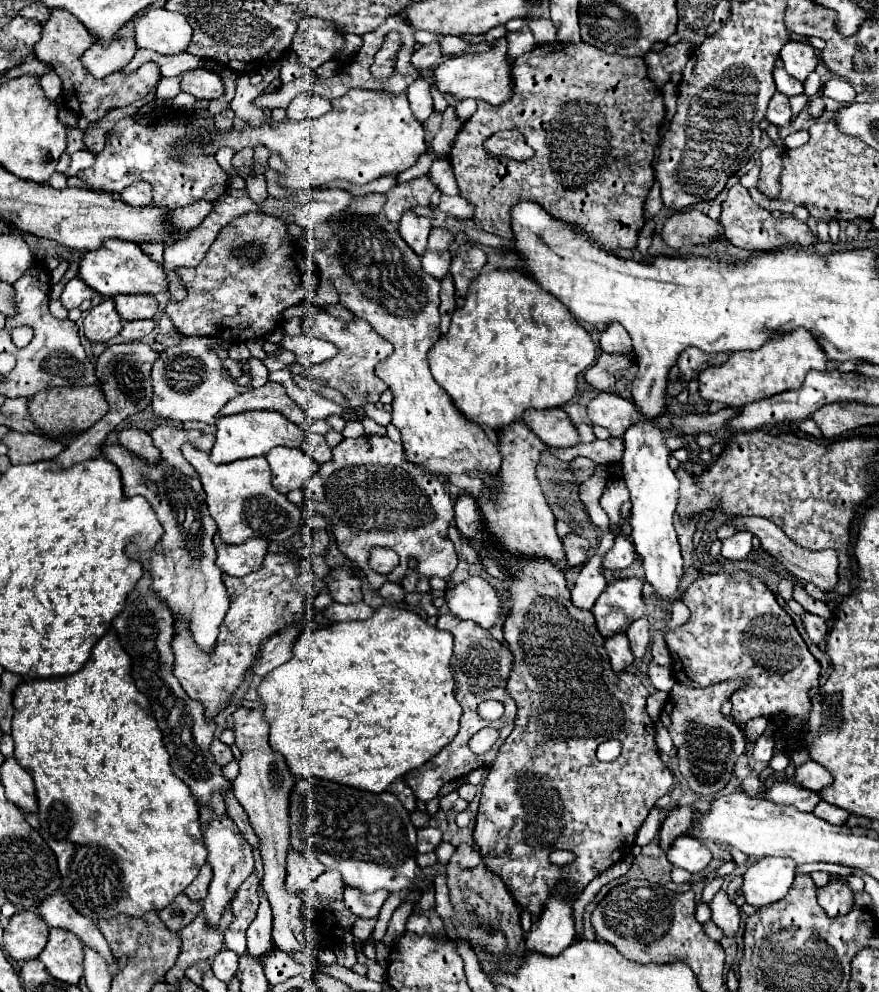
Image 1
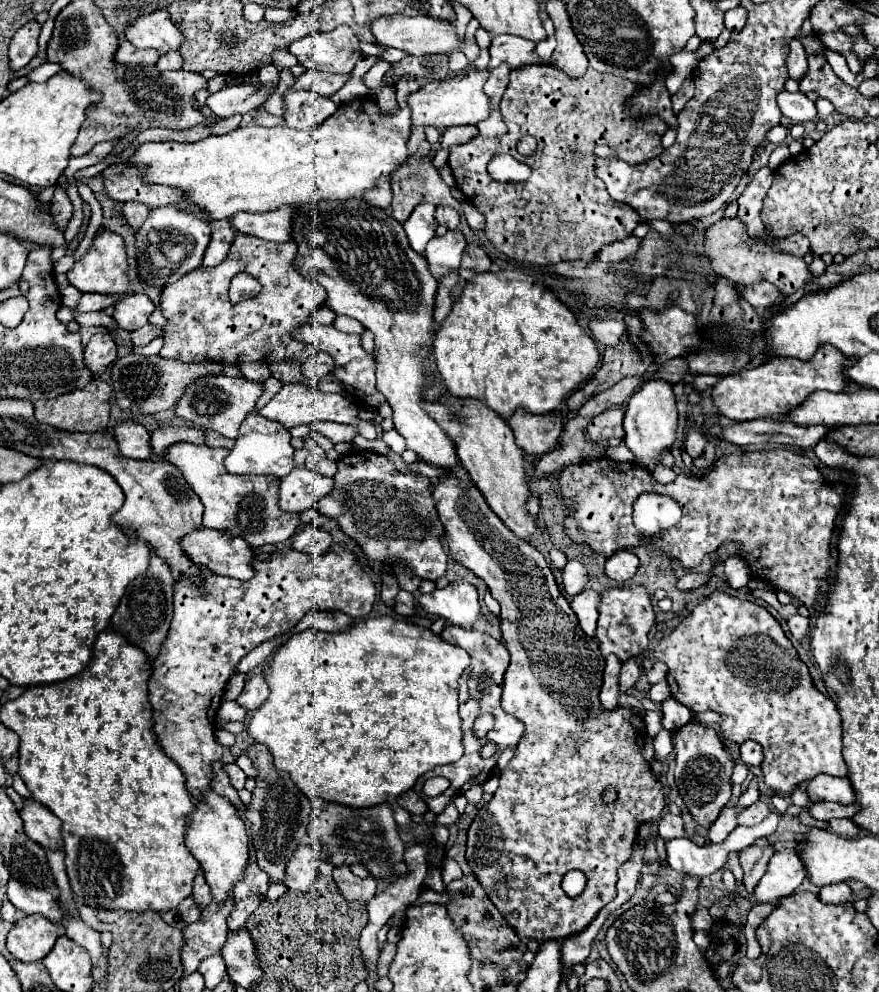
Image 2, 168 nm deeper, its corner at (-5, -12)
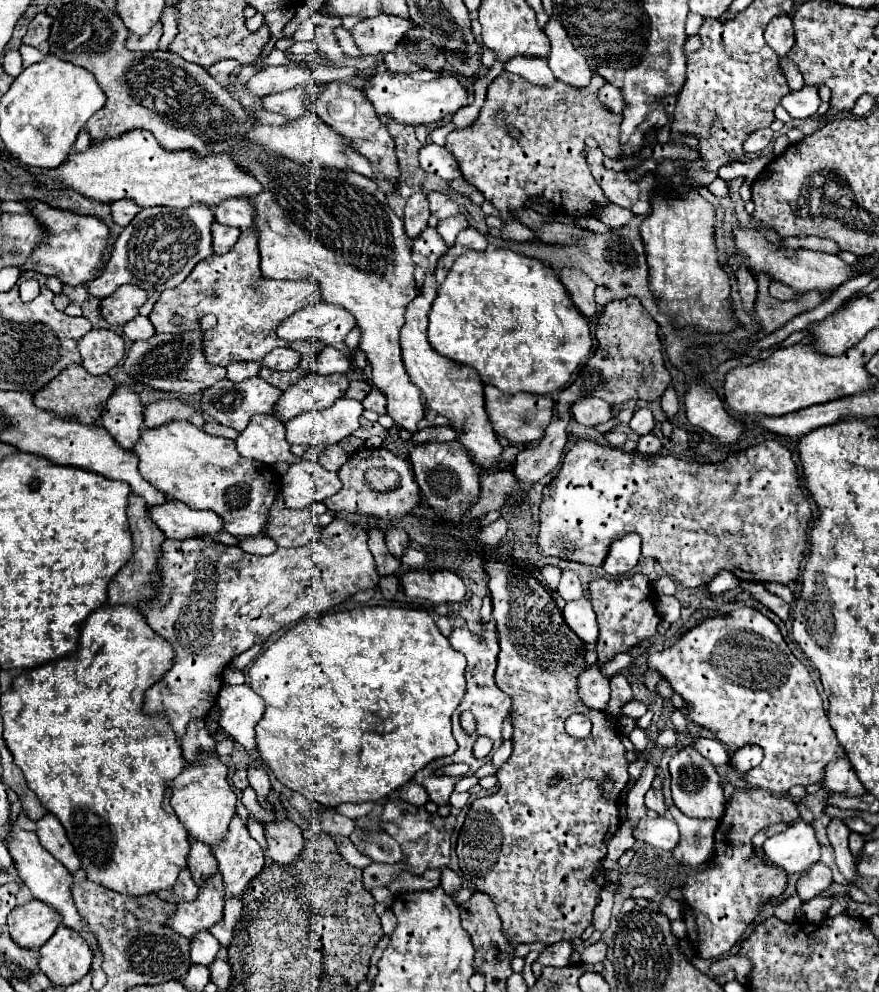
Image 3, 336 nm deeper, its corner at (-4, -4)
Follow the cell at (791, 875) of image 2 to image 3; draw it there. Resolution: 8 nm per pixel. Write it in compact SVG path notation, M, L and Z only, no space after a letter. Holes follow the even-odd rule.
M806 822L788 826L788 830L774 834L764 842L764 856L770 864L780 866L788 876L804 874L820 860L820 844L814 828Z

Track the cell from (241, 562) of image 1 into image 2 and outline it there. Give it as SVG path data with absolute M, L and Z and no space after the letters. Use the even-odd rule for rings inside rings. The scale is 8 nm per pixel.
M199 528L191 532L189 556L195 564L203 564L219 576L245 582L255 574L251 566L251 546L243 538L231 536L225 530Z

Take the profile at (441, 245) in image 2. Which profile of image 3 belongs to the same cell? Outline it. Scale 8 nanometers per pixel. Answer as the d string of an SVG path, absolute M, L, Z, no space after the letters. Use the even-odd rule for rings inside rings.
M456 214L456 216L450 216L450 218L446 218L446 220L440 220L436 230L440 232L440 236L444 238L444 242L446 242L448 246L454 246L458 232L464 230L466 226L468 226L466 218L464 218L462 214Z

